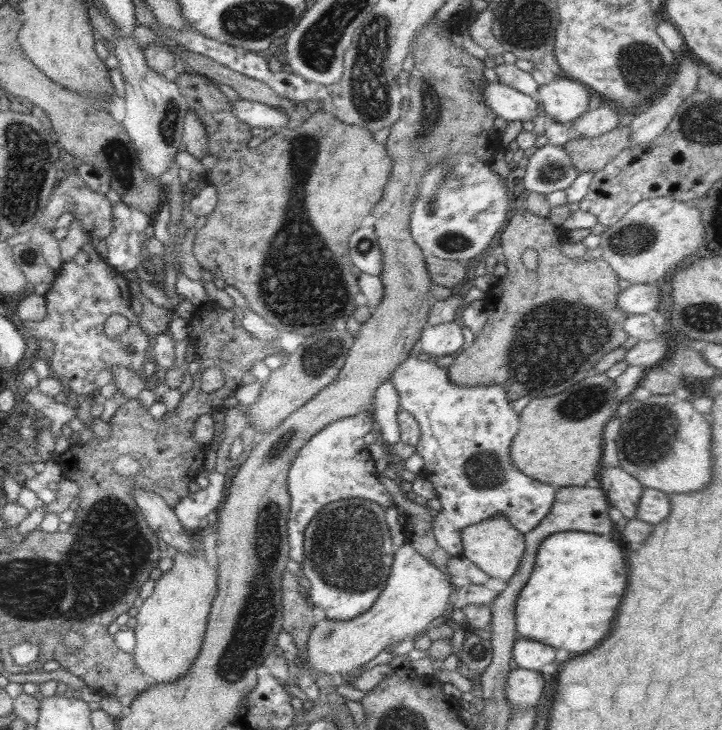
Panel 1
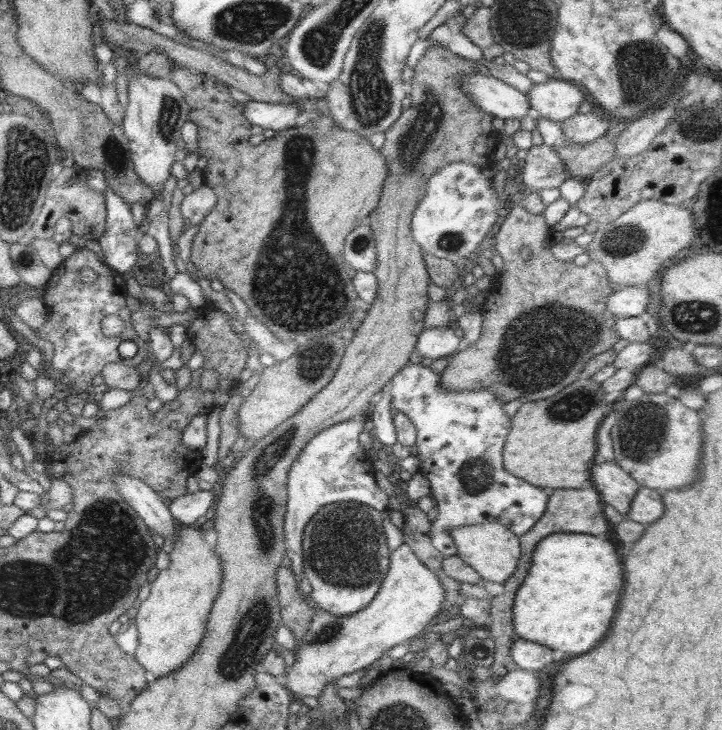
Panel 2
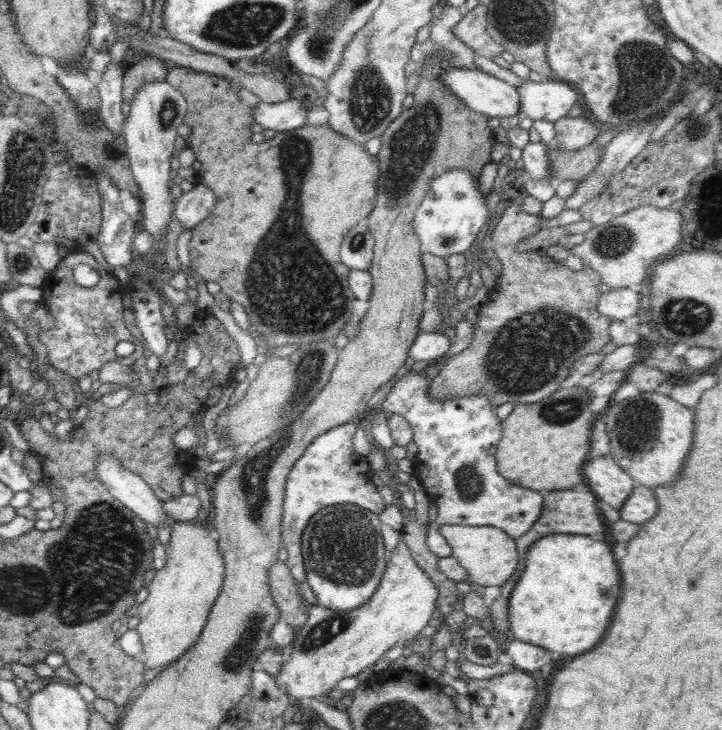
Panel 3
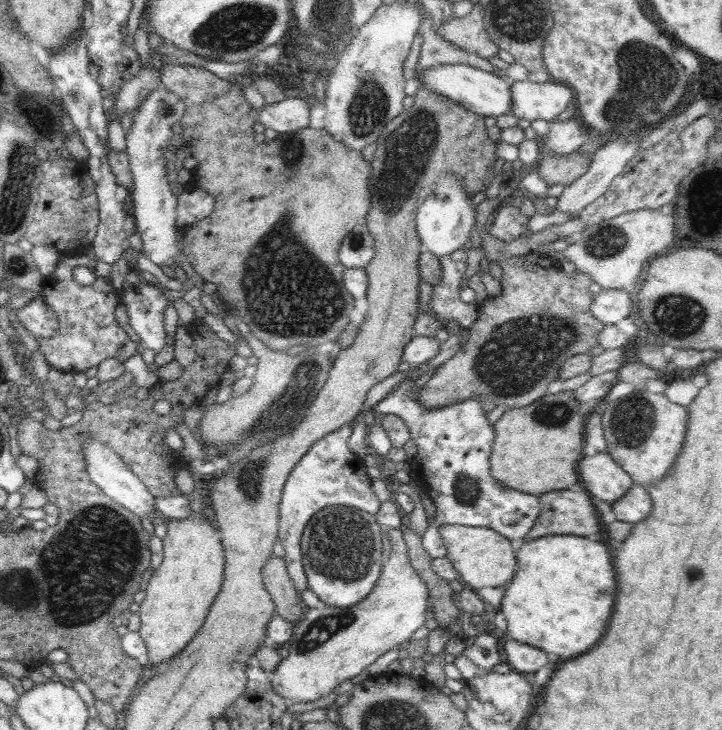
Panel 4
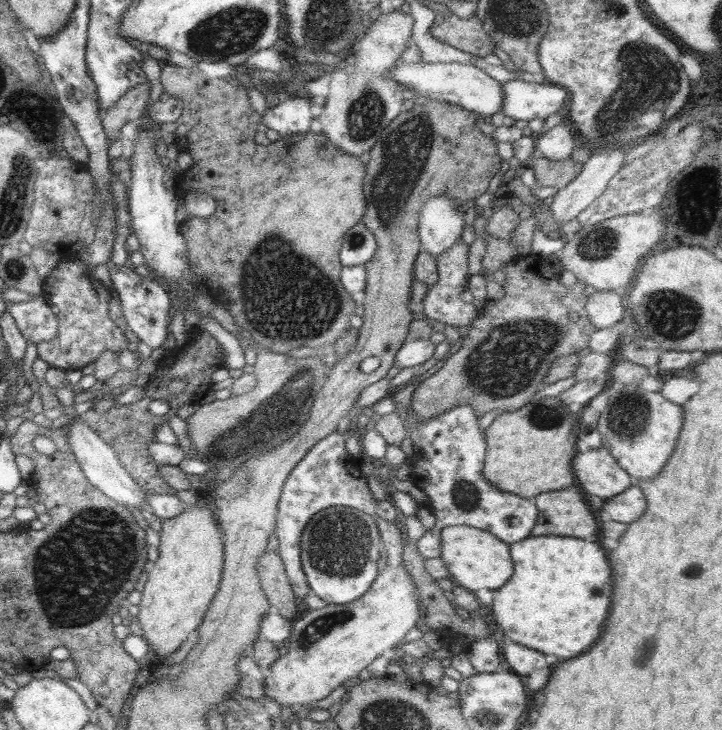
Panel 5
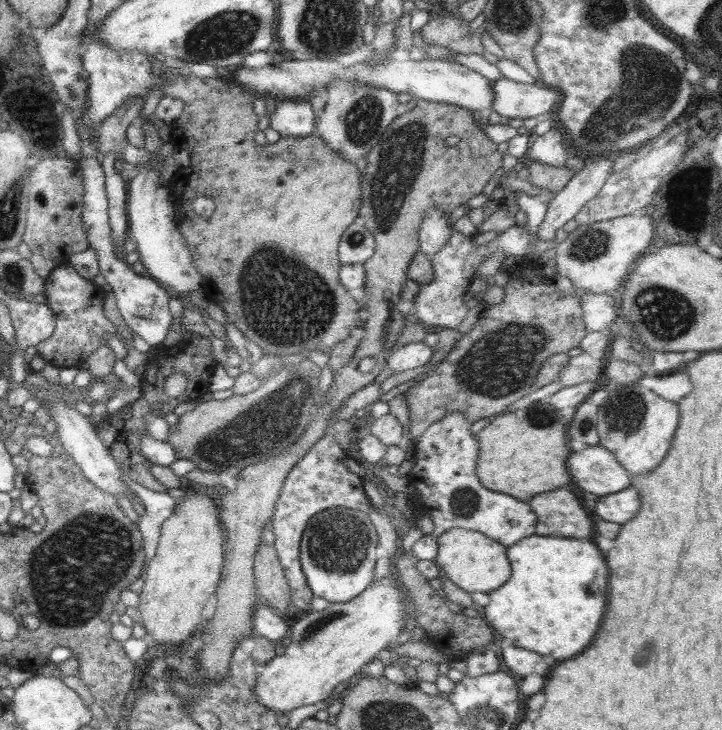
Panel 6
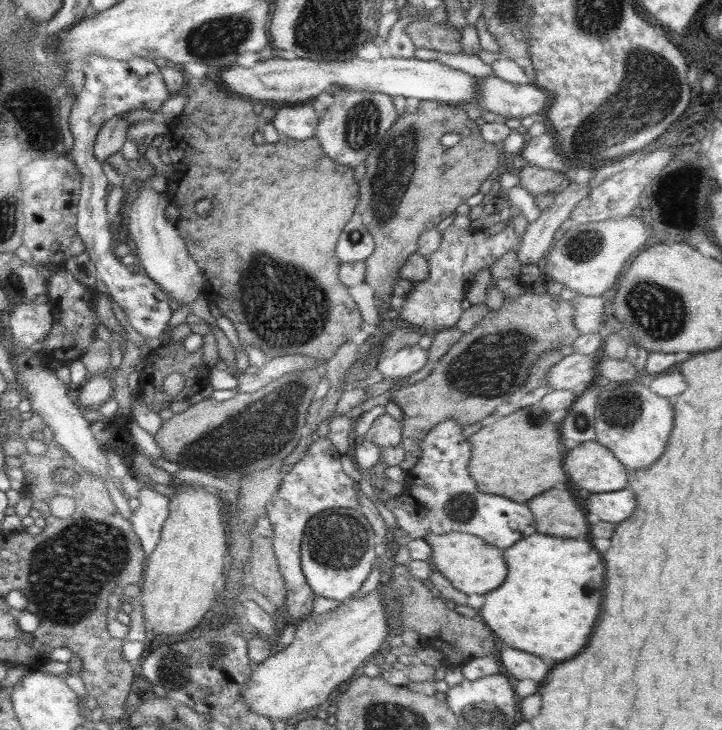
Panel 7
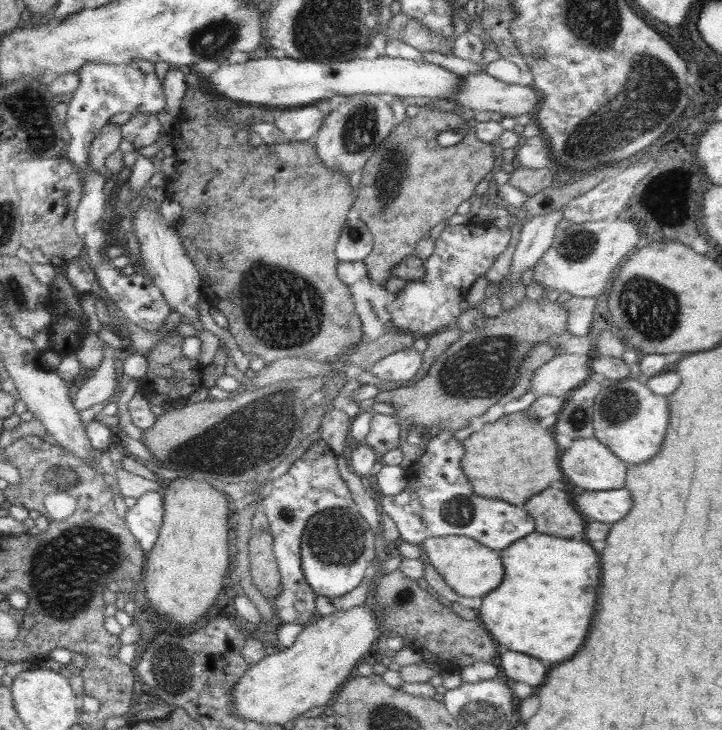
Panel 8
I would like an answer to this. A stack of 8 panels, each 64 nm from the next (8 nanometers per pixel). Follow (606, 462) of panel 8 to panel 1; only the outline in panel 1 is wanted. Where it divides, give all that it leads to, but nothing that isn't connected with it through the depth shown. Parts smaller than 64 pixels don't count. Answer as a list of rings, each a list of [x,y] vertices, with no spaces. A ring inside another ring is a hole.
[[[601,467],[595,484],[604,489],[608,502],[618,508],[626,519],[637,519],[638,502],[642,498],[645,486],[642,486],[636,477],[622,467]]]

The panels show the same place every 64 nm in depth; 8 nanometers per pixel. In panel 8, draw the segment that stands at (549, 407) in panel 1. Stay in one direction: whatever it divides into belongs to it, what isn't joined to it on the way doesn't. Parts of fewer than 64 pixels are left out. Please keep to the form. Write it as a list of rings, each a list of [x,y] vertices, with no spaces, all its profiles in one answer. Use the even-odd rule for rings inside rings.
[[[528,409],[484,424],[482,430],[462,440],[464,458],[460,463],[472,483],[472,491],[482,497],[496,497],[520,505],[545,488],[564,483],[565,476],[559,464],[563,448],[556,443],[555,435],[553,427],[544,428],[540,419],[530,415]]]

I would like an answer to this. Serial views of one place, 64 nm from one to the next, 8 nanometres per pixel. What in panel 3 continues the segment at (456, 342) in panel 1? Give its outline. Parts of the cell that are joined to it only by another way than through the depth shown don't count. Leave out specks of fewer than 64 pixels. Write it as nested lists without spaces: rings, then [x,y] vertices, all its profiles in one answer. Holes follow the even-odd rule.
[[[443,328],[440,331],[434,332],[420,332],[412,346],[410,346],[410,354],[408,357],[412,357],[415,362],[425,360],[431,363],[440,361],[443,355],[450,350],[452,346],[452,339],[442,333]]]

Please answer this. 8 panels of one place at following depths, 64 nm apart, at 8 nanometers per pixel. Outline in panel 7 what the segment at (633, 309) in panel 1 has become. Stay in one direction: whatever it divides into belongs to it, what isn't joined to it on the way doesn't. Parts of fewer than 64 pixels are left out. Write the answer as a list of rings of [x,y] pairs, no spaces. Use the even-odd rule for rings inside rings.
[[[578,293],[571,300],[575,309],[574,325],[580,334],[598,333],[606,321],[606,300]]]

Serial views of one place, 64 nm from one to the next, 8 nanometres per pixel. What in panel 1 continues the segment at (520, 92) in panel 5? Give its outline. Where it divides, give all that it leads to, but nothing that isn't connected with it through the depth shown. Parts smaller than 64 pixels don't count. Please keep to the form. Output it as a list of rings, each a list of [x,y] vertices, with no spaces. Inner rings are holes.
[[[556,78],[539,85],[535,100],[540,104],[547,120],[568,123],[588,111],[590,89],[572,79]]]

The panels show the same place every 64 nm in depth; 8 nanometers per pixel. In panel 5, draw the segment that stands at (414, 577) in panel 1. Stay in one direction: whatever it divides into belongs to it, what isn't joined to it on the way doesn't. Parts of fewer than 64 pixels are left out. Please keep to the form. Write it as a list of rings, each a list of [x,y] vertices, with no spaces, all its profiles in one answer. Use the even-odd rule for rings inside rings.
[[[377,515],[375,522],[382,549],[388,556],[386,567],[379,570],[368,592],[347,605],[322,603],[318,609],[303,614],[294,624],[281,657],[264,668],[264,693],[282,706],[307,705],[325,699],[349,678],[365,675],[368,664],[384,650],[394,649],[413,626],[421,623],[418,587],[402,561],[404,530]]]

